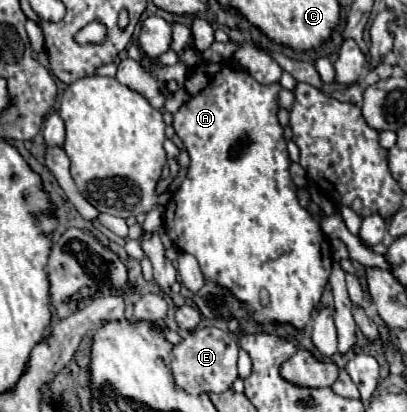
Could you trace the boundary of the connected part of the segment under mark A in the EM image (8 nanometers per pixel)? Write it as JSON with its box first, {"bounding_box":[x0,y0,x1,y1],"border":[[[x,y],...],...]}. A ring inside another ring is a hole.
{"bounding_box":[165,63,333,329],"border":[[[199,63],[193,69],[189,69],[187,79],[185,79],[187,101],[175,113],[173,127],[175,127],[177,137],[183,141],[183,145],[185,145],[189,157],[191,157],[191,165],[189,165],[187,177],[183,179],[181,187],[175,191],[175,195],[169,201],[169,209],[165,211],[165,231],[171,237],[171,241],[177,245],[179,251],[189,253],[189,255],[193,255],[199,261],[201,271],[203,271],[203,275],[207,279],[217,281],[219,285],[225,285],[227,289],[233,289],[233,295],[239,301],[245,301],[245,307],[253,307],[255,309],[253,311],[253,319],[257,323],[283,321],[283,323],[291,323],[291,325],[303,329],[309,323],[311,313],[317,307],[317,303],[321,299],[321,293],[323,293],[323,289],[325,289],[325,285],[329,281],[331,263],[333,261],[331,261],[331,243],[329,243],[327,235],[321,231],[321,227],[311,217],[311,213],[305,207],[301,207],[299,201],[297,201],[297,187],[295,187],[295,183],[291,181],[291,175],[289,175],[291,159],[289,159],[289,153],[287,153],[285,137],[283,137],[283,127],[279,125],[279,119],[277,119],[277,111],[279,111],[279,99],[277,97],[279,97],[279,91],[281,91],[279,83],[261,85],[247,71],[235,69],[229,63]],[[261,291],[265,291],[269,295],[267,309],[263,309]]]}

